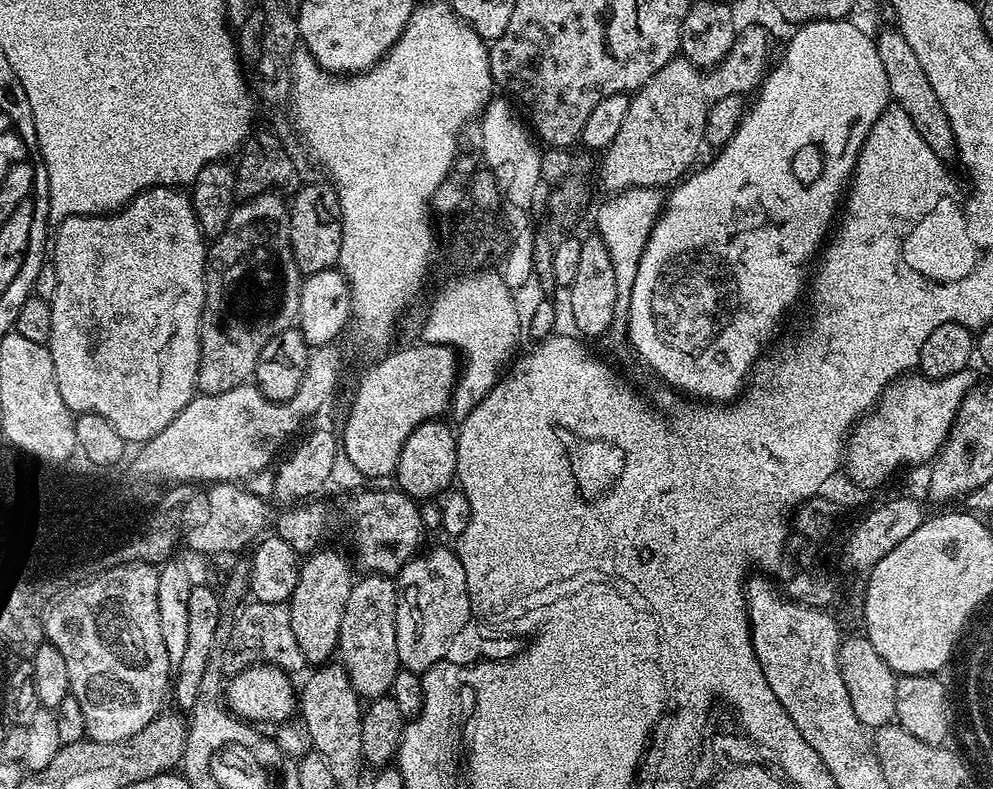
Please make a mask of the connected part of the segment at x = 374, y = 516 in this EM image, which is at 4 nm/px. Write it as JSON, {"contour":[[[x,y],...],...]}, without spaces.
{"contour":[[[393,490],[393,492],[368,491],[361,491],[357,495],[361,496],[352,504],[352,544],[356,547],[357,560],[355,563],[357,565],[360,563],[365,568],[363,570],[365,573],[395,577],[404,568],[404,563],[421,551],[420,543],[426,539],[420,509],[417,501],[405,496],[399,490]]]}

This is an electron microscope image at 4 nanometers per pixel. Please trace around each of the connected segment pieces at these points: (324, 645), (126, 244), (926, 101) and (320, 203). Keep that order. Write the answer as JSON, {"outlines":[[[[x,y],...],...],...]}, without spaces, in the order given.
{"outlines":[[[[324,548],[300,565],[298,586],[294,586],[292,599],[287,603],[294,642],[298,642],[298,647],[309,665],[319,666],[331,661],[337,651],[342,614],[346,610],[346,598],[350,598],[354,583],[350,560],[349,564],[342,553],[335,552],[332,548]]],[[[176,186],[147,188],[145,192],[139,192],[133,200],[128,201],[123,208],[111,214],[101,214],[99,216],[71,216],[70,218],[66,218],[61,224],[55,225],[54,239],[50,244],[50,263],[54,266],[54,270],[58,270],[58,290],[54,290],[54,298],[50,301],[52,305],[52,317],[50,318],[50,338],[48,339],[46,347],[49,354],[54,358],[54,378],[58,378],[58,391],[62,394],[62,402],[66,402],[66,406],[74,414],[82,412],[102,414],[102,418],[106,418],[106,422],[110,422],[110,426],[114,426],[114,430],[118,430],[118,434],[122,434],[122,438],[125,442],[132,443],[133,440],[136,446],[144,444],[145,441],[154,438],[160,431],[165,430],[166,426],[170,425],[170,422],[174,421],[174,418],[178,417],[179,412],[192,401],[194,393],[197,391],[196,375],[198,374],[198,366],[200,365],[200,319],[204,313],[206,237],[204,231],[200,228],[198,218],[194,214],[191,195]]],[[[895,27],[888,28],[885,32],[875,33],[878,58],[882,58],[882,70],[886,70],[886,82],[888,83],[888,95],[902,111],[908,115],[912,123],[911,131],[926,142],[927,148],[934,150],[938,159],[948,162],[952,156],[957,155],[956,138],[951,122],[947,118],[938,95],[934,94],[934,86],[930,86],[930,78],[926,78],[926,70],[922,70],[922,62],[914,55],[910,42]]],[[[305,183],[291,197],[290,246],[294,262],[304,276],[313,276],[327,268],[336,268],[340,263],[342,250],[342,226],[340,225],[340,199],[331,183]]]]}

